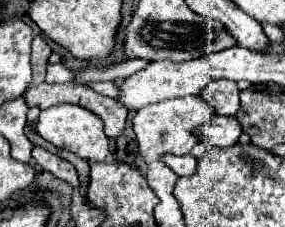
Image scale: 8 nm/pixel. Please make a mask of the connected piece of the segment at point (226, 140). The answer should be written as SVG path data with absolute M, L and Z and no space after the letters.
M216 115L212 117L212 121L208 121L208 125L200 127L200 139L206 147L234 145L240 135L242 135L242 125L234 115Z

